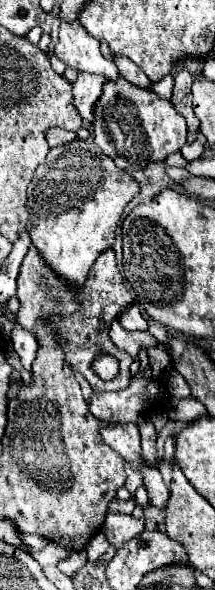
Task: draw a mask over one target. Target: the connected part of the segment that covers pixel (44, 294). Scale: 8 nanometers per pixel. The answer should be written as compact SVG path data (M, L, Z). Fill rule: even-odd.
M34 246L28 248L28 254L20 266L20 274L18 274L18 300L20 300L20 310L18 310L18 322L22 328L26 330L34 330L34 324L38 320L38 316L42 314L50 314L50 316L58 316L58 332L62 336L62 350L66 352L66 362L76 366L86 380L90 382L90 386L96 392L116 392L122 390L130 384L130 364L132 364L132 356L128 352L122 352L120 348L114 346L114 342L108 336L110 324L112 320L134 302L134 294L132 290L124 284L122 274L116 266L116 258L114 252L108 250L104 252L94 266L90 268L88 280L80 292L74 290L66 290L68 286L64 286L64 282L60 282L54 272L42 262L42 256L38 254L38 250ZM98 354L110 354L116 356L118 366L120 366L120 374L114 380L100 380L94 372L92 372L92 360Z

